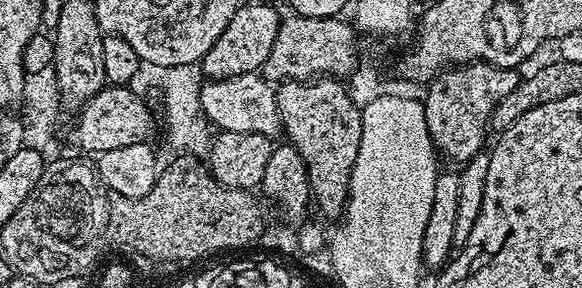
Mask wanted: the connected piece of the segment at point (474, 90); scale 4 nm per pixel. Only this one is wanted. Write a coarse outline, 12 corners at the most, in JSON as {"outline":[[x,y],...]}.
{"outline":[[514,68],[443,69],[427,84],[436,153],[463,166],[484,151]]}

